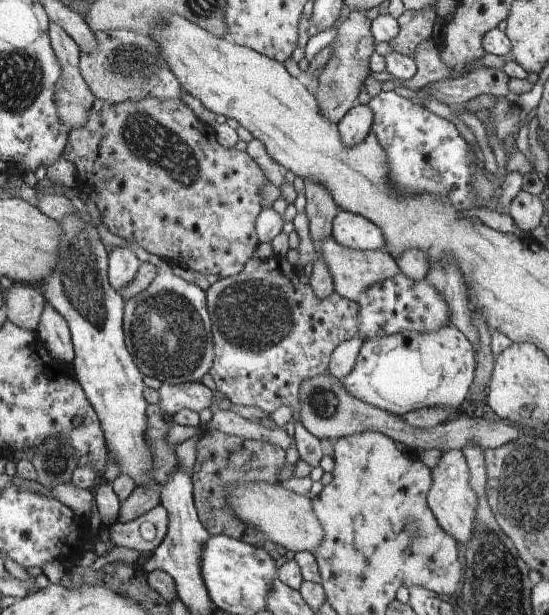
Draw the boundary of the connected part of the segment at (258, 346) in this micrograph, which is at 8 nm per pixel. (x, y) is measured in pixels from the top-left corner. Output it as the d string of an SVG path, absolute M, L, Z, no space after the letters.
M272 255L267 260L252 257L247 261L246 267L236 276L219 278L207 291L208 309L212 309L211 315L211 332L214 339L214 350L216 356L216 369L212 369L212 379L216 383L216 387L221 391L234 405L254 405L266 411L266 413L275 412L276 409L288 406L294 409L297 416L301 407L299 403L299 391L302 388L303 381L319 375L328 376L329 363L332 352L343 341L352 339L359 333L359 304L348 298L342 297L335 291L329 296L321 298L312 289L308 281L304 281L304 277L300 277L302 269L298 265L292 265L292 261L288 261L287 256Z

